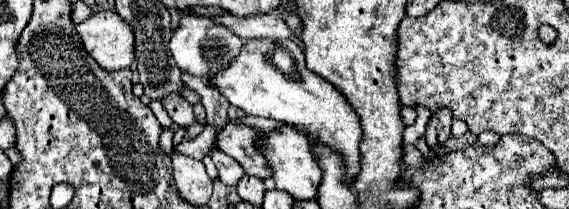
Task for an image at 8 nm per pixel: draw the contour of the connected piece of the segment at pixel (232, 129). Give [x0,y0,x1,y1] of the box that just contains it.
[216,124,270,180]

